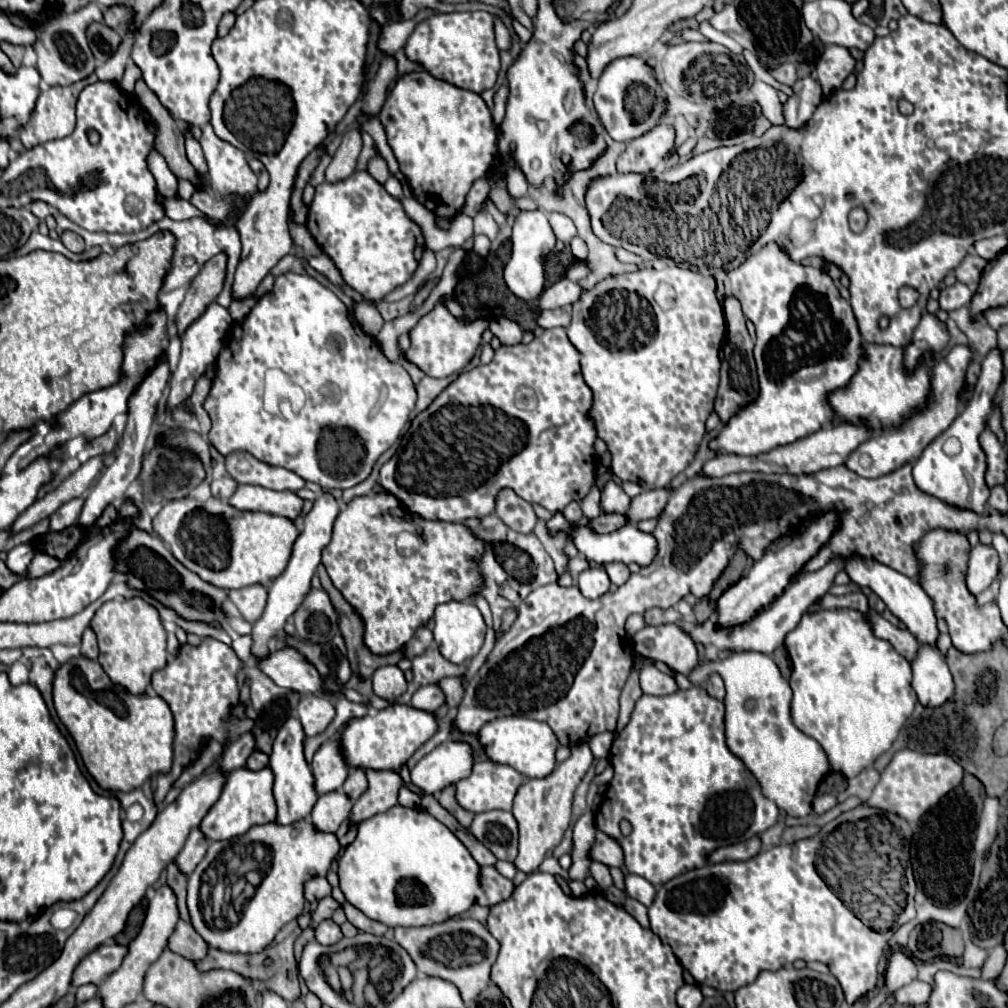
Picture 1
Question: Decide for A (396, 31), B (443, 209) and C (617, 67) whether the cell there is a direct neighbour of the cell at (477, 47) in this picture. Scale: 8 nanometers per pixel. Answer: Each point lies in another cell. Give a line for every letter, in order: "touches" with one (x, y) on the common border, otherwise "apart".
A: touches (415, 26)
B: touches (451, 82)
C: apart

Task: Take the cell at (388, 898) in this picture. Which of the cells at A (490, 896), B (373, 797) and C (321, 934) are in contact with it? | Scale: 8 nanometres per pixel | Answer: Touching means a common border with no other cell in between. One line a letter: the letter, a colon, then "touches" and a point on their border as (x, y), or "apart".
A: touches (479, 885)
B: touches (379, 812)
C: apart

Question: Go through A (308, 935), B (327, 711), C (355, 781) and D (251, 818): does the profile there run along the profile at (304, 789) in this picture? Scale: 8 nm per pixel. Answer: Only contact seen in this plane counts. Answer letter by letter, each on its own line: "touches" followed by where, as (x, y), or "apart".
A: apart
B: touches (302, 724)
C: apart
D: touches (273, 793)

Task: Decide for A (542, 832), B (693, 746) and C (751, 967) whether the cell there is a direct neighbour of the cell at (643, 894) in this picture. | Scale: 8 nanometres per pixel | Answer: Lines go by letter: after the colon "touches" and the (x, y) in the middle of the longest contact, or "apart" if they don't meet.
A: apart
B: touches (644, 878)
C: touches (654, 897)

